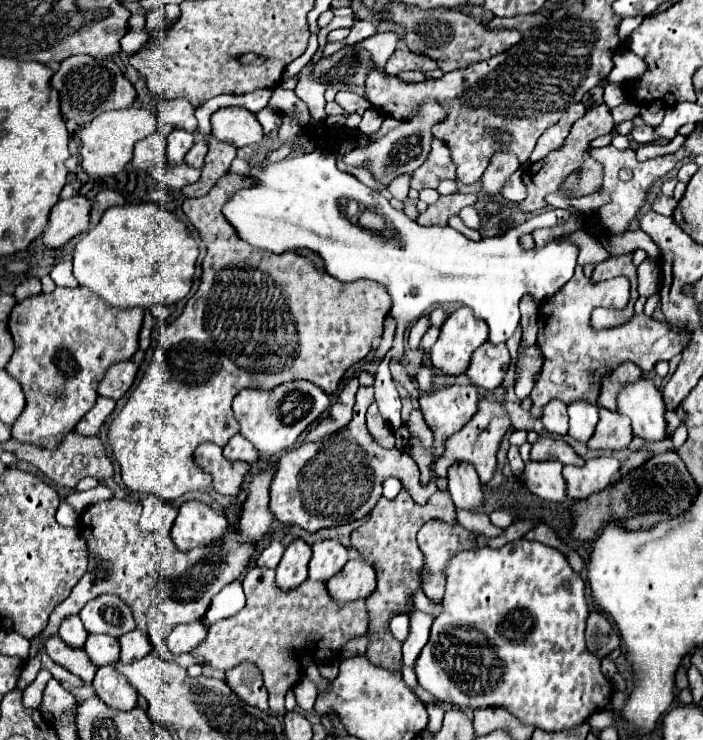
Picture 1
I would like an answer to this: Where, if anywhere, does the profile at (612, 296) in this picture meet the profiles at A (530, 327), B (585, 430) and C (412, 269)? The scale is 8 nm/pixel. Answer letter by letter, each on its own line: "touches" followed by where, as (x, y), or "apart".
A: touches (537, 323)
B: touches (583, 400)
C: touches (561, 286)

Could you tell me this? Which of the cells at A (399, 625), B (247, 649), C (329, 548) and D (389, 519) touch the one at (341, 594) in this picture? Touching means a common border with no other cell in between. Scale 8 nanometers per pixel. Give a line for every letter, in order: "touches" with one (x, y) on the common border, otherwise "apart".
A: apart
B: touches (338, 601)
C: touches (339, 570)
D: touches (374, 570)

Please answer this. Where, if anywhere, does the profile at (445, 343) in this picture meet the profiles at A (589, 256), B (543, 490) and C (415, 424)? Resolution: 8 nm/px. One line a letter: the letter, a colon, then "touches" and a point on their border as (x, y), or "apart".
A: apart
B: apart
C: apart

